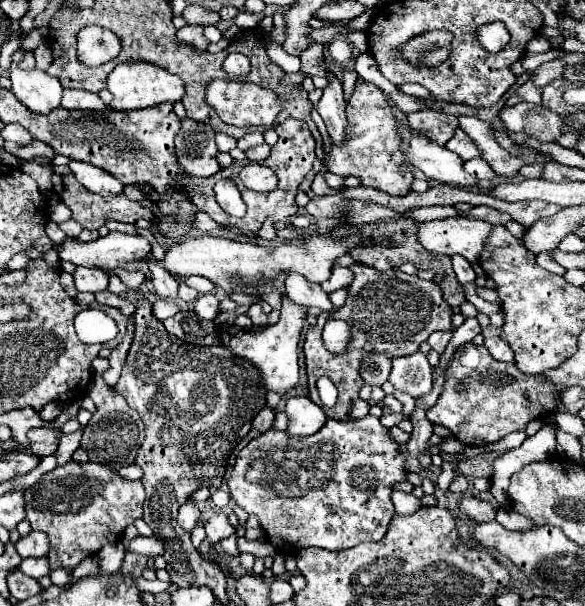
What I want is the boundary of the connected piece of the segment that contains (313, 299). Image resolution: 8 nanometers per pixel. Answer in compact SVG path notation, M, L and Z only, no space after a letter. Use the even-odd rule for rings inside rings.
M289 271L287 279L285 279L285 289L287 289L287 297L303 307L319 307L323 311L331 309L331 301L327 297L327 293L313 281L305 279L301 273Z

